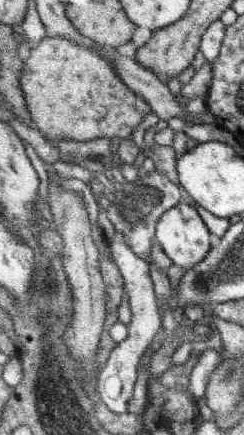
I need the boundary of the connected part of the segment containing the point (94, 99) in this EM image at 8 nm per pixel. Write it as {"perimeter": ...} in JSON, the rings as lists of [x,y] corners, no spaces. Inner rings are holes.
{"perimeter":[[[45,36],[26,53],[20,79],[34,122],[49,143],[63,137],[78,141],[121,138],[121,150],[133,150],[133,162],[127,164],[135,164],[139,146],[131,140],[131,134],[153,110],[147,101],[131,91],[113,64],[96,48],[65,37]]]}

